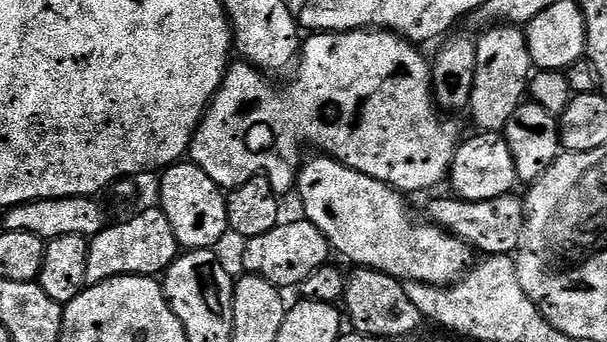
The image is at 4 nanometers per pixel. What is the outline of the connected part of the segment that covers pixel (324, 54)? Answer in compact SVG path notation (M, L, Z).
M361 29L358 31L326 31L323 33L312 33L303 40L300 54L298 56L298 68L300 72L292 79L292 84L288 87L288 99L283 99L270 84L265 76L257 71L251 63L247 61L233 62L224 75L222 85L216 90L216 95L208 110L204 112L203 119L200 120L200 128L192 138L190 148L191 162L198 164L202 170L217 183L221 189L231 189L246 185L255 175L264 175L270 181L277 195L284 197L289 190L293 190L298 178L298 172L302 166L300 159L300 146L303 143L316 143L319 139L324 139L325 156L337 159L340 163L346 164L350 169L358 173L366 173L366 177L374 177L378 181L385 183L387 187L393 187L395 191L409 193L408 191L428 191L431 187L436 187L440 182L449 178L452 162L456 156L456 148L462 142L460 127L455 123L455 118L443 117L435 106L432 98L432 68L429 60L424 60L424 55L419 46L409 43L407 39L401 39L394 31L382 31L379 29Z

